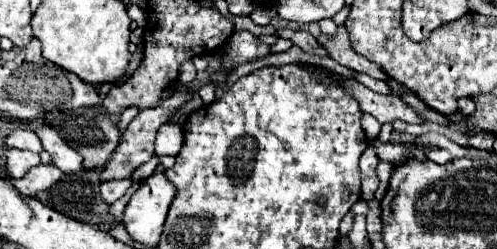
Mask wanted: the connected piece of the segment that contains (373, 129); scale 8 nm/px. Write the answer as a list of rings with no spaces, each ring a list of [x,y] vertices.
[[[363,112],[363,116],[361,116],[361,126],[363,126],[363,130],[365,130],[367,138],[377,138],[377,136],[379,136],[381,124],[375,120],[375,116],[371,116],[371,114],[365,114],[365,112]]]

